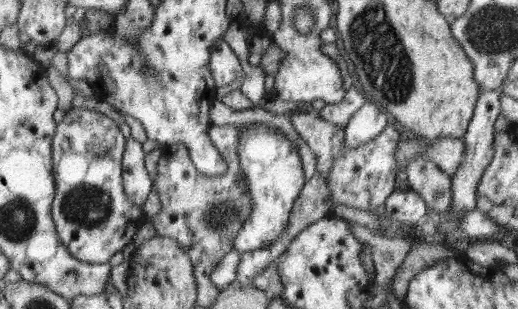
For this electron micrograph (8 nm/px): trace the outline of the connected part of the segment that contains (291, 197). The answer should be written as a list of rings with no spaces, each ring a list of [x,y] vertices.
[[[259,123],[248,124],[246,128],[239,140],[237,154],[240,155],[241,170],[246,174],[250,198],[253,199],[253,214],[242,225],[235,240],[234,249],[241,253],[274,244],[282,232],[289,228],[294,201],[306,182],[298,149],[282,131]]]

